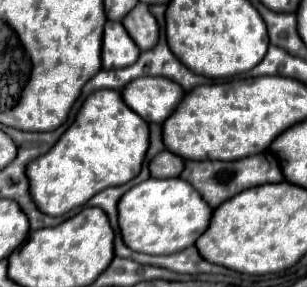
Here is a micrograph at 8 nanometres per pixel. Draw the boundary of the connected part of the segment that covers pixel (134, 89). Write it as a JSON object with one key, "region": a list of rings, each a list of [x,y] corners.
{"region":[[[141,76],[121,90],[121,98],[125,98],[125,104],[145,122],[163,124],[183,98],[183,88],[165,78]]]}

